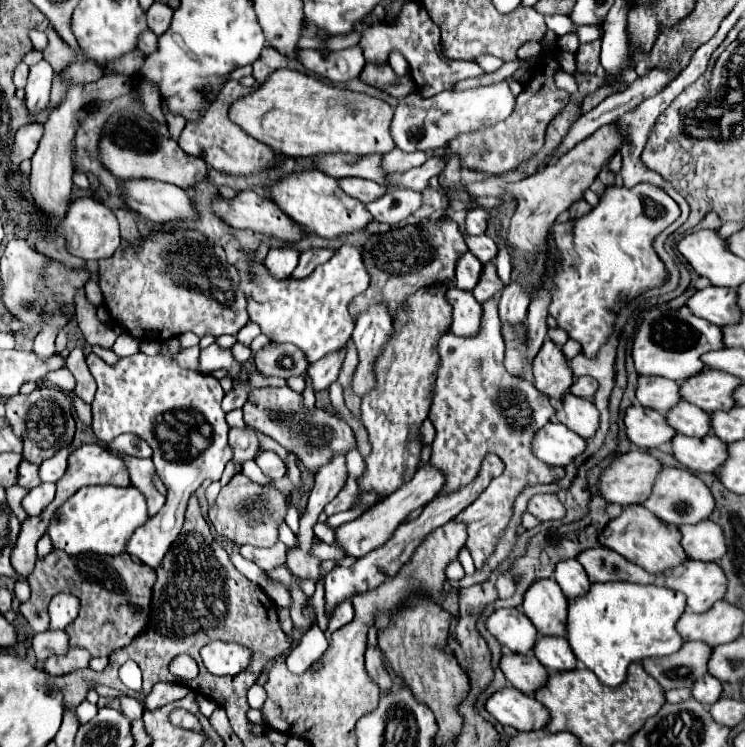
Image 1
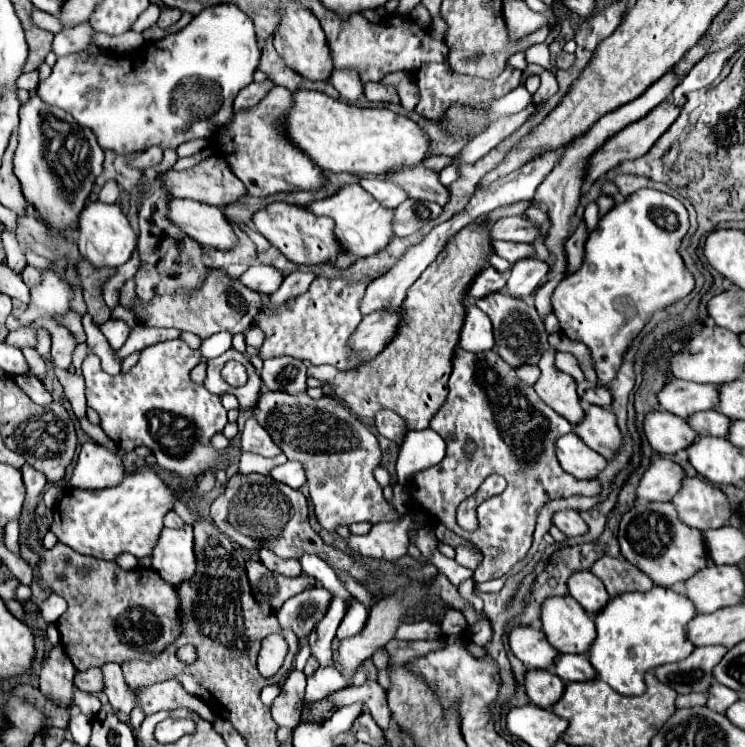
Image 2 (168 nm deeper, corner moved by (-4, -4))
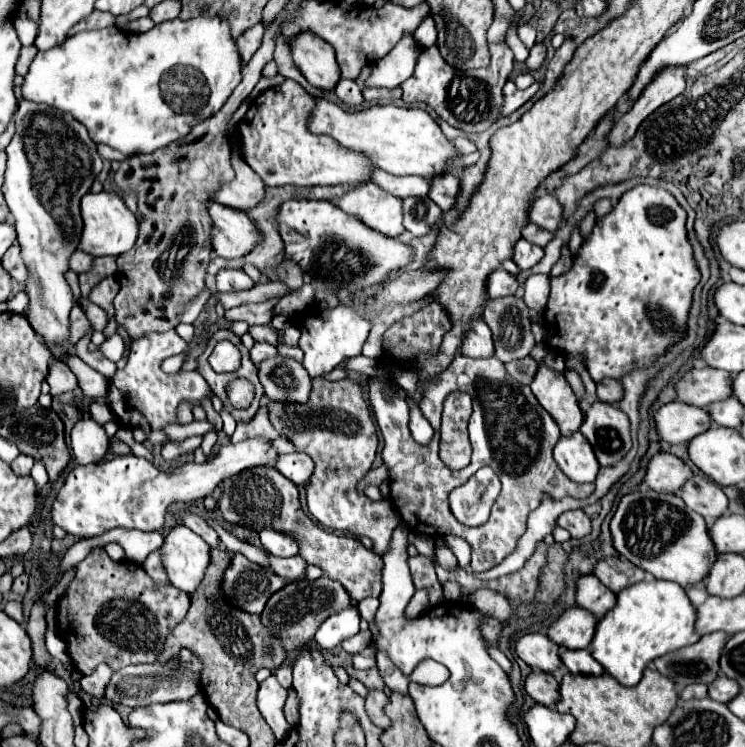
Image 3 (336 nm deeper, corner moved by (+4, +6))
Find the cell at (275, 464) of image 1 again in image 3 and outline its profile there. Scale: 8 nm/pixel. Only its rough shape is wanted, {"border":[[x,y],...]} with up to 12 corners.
{"border":[[305,453],[281,455],[275,467],[307,485],[315,463]]}

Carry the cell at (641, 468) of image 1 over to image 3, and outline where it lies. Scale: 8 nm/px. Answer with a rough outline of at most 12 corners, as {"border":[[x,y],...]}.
{"border":[[661,451],[649,461],[645,483],[657,493],[677,493],[689,465]]}

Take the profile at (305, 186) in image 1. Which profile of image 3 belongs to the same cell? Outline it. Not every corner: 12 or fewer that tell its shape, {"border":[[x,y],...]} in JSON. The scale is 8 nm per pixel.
{"border":[[365,183],[337,199],[383,235],[403,227],[401,199]]}

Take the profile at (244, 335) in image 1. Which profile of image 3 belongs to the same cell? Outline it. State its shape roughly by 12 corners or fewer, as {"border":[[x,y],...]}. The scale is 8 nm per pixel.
{"border":[[251,327],[255,341],[277,345],[277,333],[271,327]]}

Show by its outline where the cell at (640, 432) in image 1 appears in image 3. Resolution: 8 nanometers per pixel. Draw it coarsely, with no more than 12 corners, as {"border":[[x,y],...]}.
{"border":[[671,401],[655,413],[667,443],[687,443],[713,421],[707,409]]}

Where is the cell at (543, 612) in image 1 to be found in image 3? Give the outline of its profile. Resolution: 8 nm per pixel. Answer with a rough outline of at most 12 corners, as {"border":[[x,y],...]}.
{"border":[[571,607],[547,635],[563,649],[589,649],[599,619]]}

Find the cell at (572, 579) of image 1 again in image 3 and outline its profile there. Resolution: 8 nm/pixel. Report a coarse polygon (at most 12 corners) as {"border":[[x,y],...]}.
{"border":[[595,575],[577,581],[577,603],[597,619],[617,595]]}

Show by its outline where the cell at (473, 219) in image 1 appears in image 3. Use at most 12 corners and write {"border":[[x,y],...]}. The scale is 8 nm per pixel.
{"border":[[553,195],[537,197],[529,221],[555,233],[563,207]]}

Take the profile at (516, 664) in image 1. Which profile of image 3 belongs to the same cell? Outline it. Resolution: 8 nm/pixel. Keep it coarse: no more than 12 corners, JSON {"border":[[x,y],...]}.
{"border":[[531,671],[525,691],[545,707],[559,701],[559,685],[545,671]]}

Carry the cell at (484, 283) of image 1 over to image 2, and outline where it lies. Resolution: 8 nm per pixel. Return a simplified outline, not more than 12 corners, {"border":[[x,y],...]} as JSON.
{"border":[[503,291],[477,299],[511,367],[549,349],[533,305]]}

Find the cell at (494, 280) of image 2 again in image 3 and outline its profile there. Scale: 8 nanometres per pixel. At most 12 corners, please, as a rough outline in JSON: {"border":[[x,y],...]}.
{"border":[[497,269],[487,279],[491,299],[515,295],[517,279],[505,269]]}

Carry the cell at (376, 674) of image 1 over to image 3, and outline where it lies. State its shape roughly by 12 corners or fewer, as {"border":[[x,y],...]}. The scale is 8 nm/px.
{"border":[[369,691],[365,709],[381,729],[391,725],[383,713],[387,697],[383,691]]}

